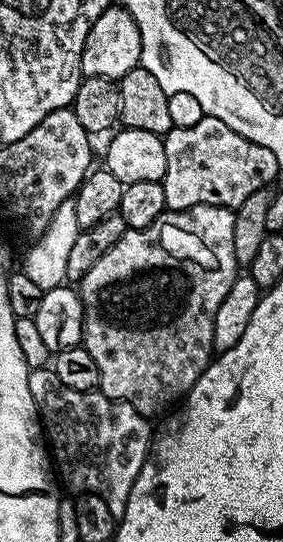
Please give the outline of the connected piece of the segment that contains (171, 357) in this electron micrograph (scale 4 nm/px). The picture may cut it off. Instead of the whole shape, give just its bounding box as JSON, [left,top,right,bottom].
[77,206,237,416]

